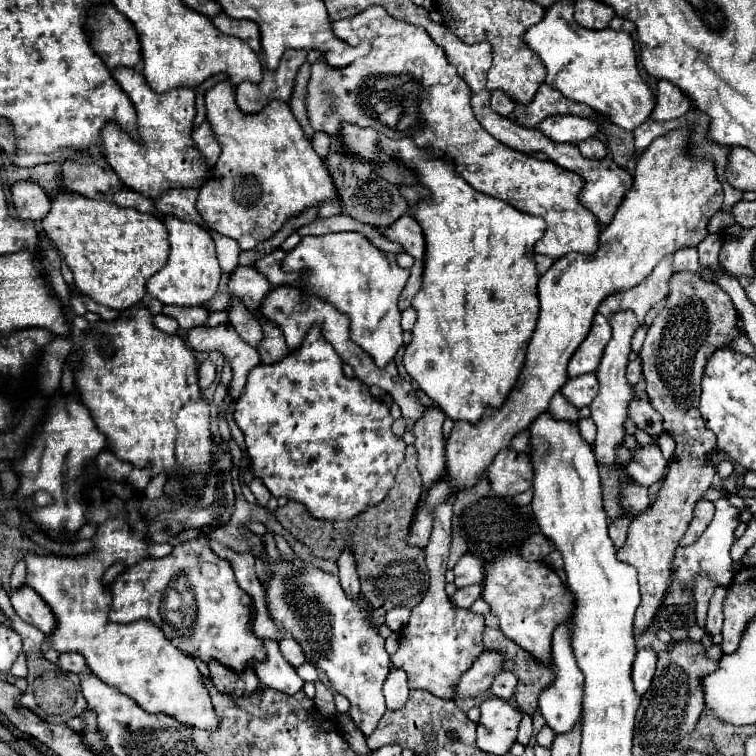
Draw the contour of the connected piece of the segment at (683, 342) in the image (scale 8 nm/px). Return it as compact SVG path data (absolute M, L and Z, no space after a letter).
M674 274L670 278L670 294L666 300L666 308L656 316L646 334L640 358L650 404L662 414L664 432L676 440L676 450L668 476L664 478L654 502L632 520L628 540L616 552L620 562L632 564L638 570L642 604L636 610L634 636L646 632L646 628L652 624L668 586L672 584L670 572L674 550L692 520L694 504L706 494L716 474L714 466L706 464L706 458L714 456L718 450L716 436L704 426L698 410L700 380L708 356L716 348L728 346L738 330L738 312L728 294L724 294L724 290L720 290L720 286L714 282L702 280L700 274Z

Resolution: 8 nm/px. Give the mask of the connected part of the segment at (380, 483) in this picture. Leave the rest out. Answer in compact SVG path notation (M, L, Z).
M312 326L312 330L308 332L306 340L302 342L302 346L298 350L290 352L284 360L280 360L276 364L258 364L256 368L252 368L252 372L248 374L248 382L244 386L244 392L238 398L238 402L236 402L234 420L240 426L240 430L244 432L244 436L246 436L246 446L248 446L248 454L252 458L252 472L254 472L254 476L264 480L264 484L272 492L272 496L276 496L276 498L286 496L290 500L302 502L308 508L310 514L314 514L316 518L324 518L324 520L346 520L346 518L356 516L358 512L362 512L364 506L378 504L388 494L388 490L392 488L396 470L404 462L406 442L402 438L394 436L392 430L390 430L390 426L394 422L392 416L390 416L390 408L384 402L376 400L370 394L368 386L364 386L364 382L360 382L358 378L346 378L344 376L344 372L342 372L342 358L332 350L332 344L322 336L318 326Z

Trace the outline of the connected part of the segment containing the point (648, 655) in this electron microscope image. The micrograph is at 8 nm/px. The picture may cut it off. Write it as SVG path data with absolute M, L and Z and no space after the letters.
M650 648L638 650L636 660L632 664L632 682L634 682L634 690L636 694L644 694L654 678L654 670L656 670L656 654Z

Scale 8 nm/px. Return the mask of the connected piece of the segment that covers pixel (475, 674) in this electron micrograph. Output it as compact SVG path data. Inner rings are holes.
M484 650L474 662L474 666L464 672L460 682L454 686L454 698L476 698L484 694L490 688L494 676L502 670L500 662L500 654Z

